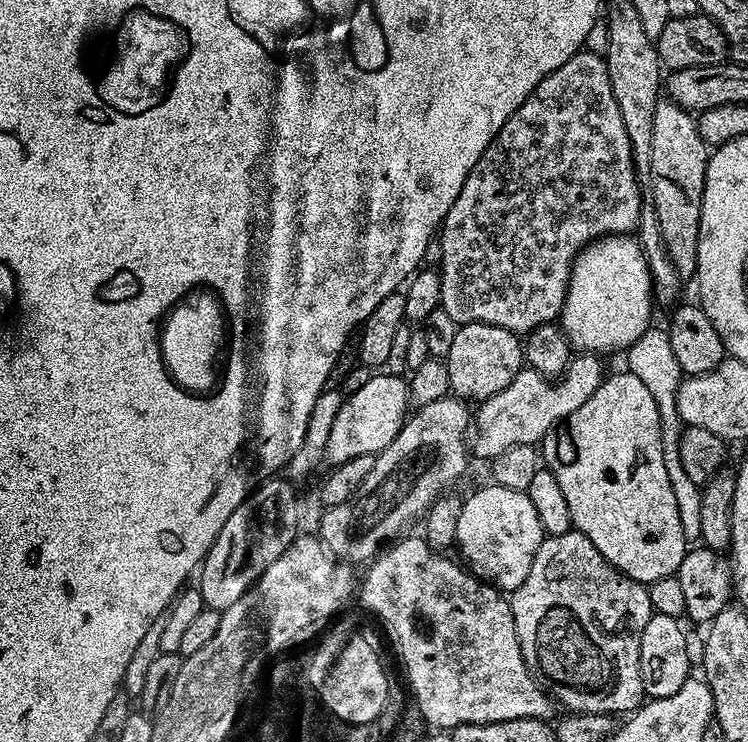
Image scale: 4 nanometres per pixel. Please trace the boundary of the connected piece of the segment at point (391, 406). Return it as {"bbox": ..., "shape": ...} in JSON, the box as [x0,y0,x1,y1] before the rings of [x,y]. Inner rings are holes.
{"bbox":[324,374,409,466],"shape":[[[380,374],[369,375],[366,386],[351,393],[338,410],[324,451],[324,460],[330,462],[329,465],[335,466],[362,454],[376,456],[383,452],[390,442],[394,442],[409,415],[408,380],[404,376],[376,375]]]}

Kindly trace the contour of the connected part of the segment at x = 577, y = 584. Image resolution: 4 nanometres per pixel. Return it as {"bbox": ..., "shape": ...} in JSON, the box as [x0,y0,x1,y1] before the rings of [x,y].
{"bbox":[510,530,654,714],"shape":[[[573,530],[557,536],[545,535],[526,582],[511,593],[510,603],[526,666],[551,689],[561,705],[568,707],[565,709],[569,713],[631,714],[645,703],[640,651],[642,630],[646,630],[646,622],[654,614],[650,594],[645,585],[631,580],[602,558],[586,534]]]}

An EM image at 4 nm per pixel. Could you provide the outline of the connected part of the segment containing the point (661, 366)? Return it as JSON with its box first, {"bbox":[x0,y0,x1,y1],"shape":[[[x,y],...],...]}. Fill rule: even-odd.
{"bbox":[626,326,702,542],"shape":[[[649,326],[642,334],[642,338],[638,338],[638,342],[634,342],[626,349],[626,356],[628,356],[626,368],[645,384],[646,390],[650,390],[650,395],[653,396],[654,402],[658,406],[666,474],[670,474],[670,490],[674,490],[674,502],[678,502],[678,519],[682,521],[682,534],[685,541],[696,542],[700,540],[700,531],[702,530],[702,498],[700,497],[702,488],[701,485],[690,482],[686,470],[682,470],[680,461],[682,421],[676,399],[682,373],[678,366],[678,357],[674,355],[674,350],[670,347],[667,331],[663,327],[656,327]]]}

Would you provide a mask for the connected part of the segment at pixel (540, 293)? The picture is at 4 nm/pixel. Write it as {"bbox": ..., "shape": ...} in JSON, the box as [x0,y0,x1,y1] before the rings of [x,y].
{"bbox":[438,51,642,334],"shape":[[[578,51],[565,64],[558,66],[558,70],[551,72],[528,95],[526,102],[522,102],[522,106],[514,110],[514,114],[504,123],[500,133],[492,139],[492,145],[484,151],[474,170],[470,170],[458,198],[454,198],[454,206],[450,206],[443,224],[438,229],[438,244],[440,240],[438,271],[442,282],[440,307],[444,308],[446,314],[450,314],[450,318],[454,318],[458,325],[482,322],[490,326],[502,326],[517,334],[529,334],[543,324],[553,323],[564,309],[568,279],[576,255],[601,236],[628,234],[639,225],[642,211],[640,184],[642,180],[637,176],[632,163],[630,136],[626,134],[626,126],[622,122],[622,110],[618,110],[618,102],[614,102],[607,59],[598,52]]]}

